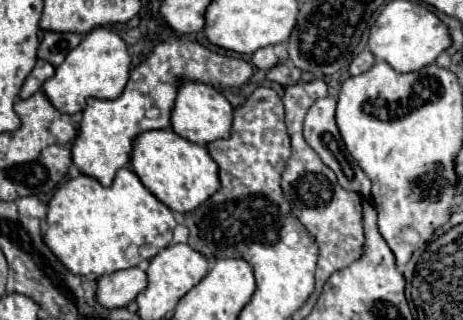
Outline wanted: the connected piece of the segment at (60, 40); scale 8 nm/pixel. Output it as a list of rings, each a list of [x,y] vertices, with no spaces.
[[[40,31],[38,39],[40,39],[38,57],[58,67],[66,59],[66,55],[82,41],[82,35],[78,35],[78,33]]]

